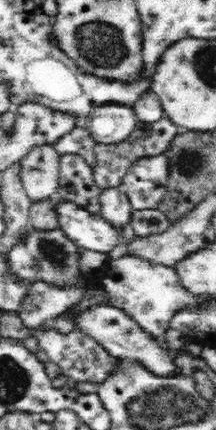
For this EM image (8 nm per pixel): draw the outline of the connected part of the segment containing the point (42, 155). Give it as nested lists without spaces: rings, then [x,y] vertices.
[[[54,143],[34,145],[21,160],[20,178],[32,202],[56,196],[60,187],[60,161]]]

